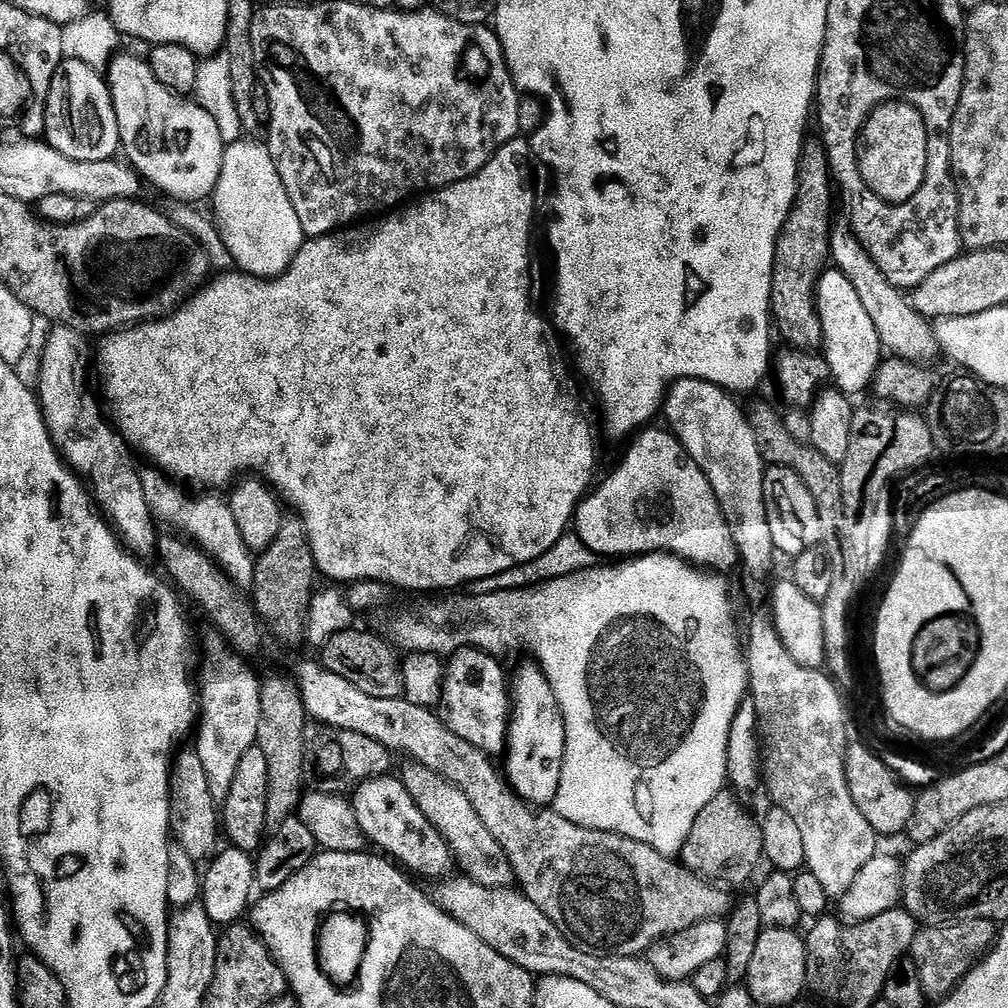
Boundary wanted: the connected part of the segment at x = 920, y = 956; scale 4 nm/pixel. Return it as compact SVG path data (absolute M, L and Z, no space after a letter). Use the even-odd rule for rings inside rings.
M967 920L942 928L921 927L912 943L910 959L918 966L922 990L930 1002L946 999L966 978L966 974L992 950L998 928L990 920Z

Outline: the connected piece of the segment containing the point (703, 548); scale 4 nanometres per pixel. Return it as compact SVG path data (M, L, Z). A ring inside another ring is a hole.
M663 427L651 428L641 431L635 437L637 440L629 446L628 453L617 466L616 472L610 473L604 481L599 481L600 489L598 484L595 490L589 491L581 500L574 517L574 532L600 558L641 558L667 554L700 570L720 570L716 568L726 567L728 560L737 559L736 544L728 532L724 511L720 509L720 503L706 474L689 458L680 439L672 435L671 431Z

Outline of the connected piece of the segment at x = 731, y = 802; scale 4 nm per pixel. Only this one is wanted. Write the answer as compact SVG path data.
M729 791L718 793L714 802L694 818L694 827L686 838L678 857L689 872L699 876L702 880L725 889L740 888L756 872L756 867L762 864L764 856L763 830L761 825L744 813L744 808L730 796Z

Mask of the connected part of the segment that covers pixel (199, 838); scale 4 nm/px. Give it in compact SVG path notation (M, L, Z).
M195 750L181 751L172 761L172 831L175 843L197 862L208 862L217 855L216 843L222 840L222 816L218 811L218 801L210 794L210 781L206 779L206 770L202 758Z

